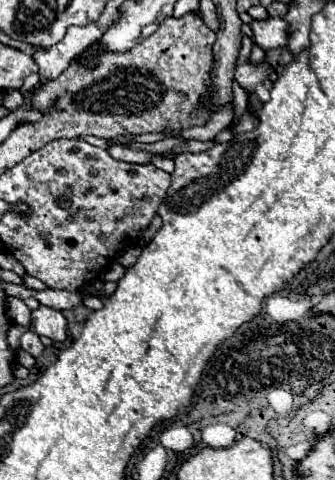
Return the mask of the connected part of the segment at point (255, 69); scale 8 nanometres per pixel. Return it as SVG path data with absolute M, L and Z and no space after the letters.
M250 61L244 65L236 67L236 81L240 83L240 87L254 91L254 87L268 75L268 69L264 65L252 65Z

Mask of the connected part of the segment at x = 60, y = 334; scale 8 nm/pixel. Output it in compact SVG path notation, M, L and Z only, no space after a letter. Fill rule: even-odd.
M40 305L32 311L32 323L30 329L38 335L46 335L52 341L64 341L66 339L66 319L60 311Z

